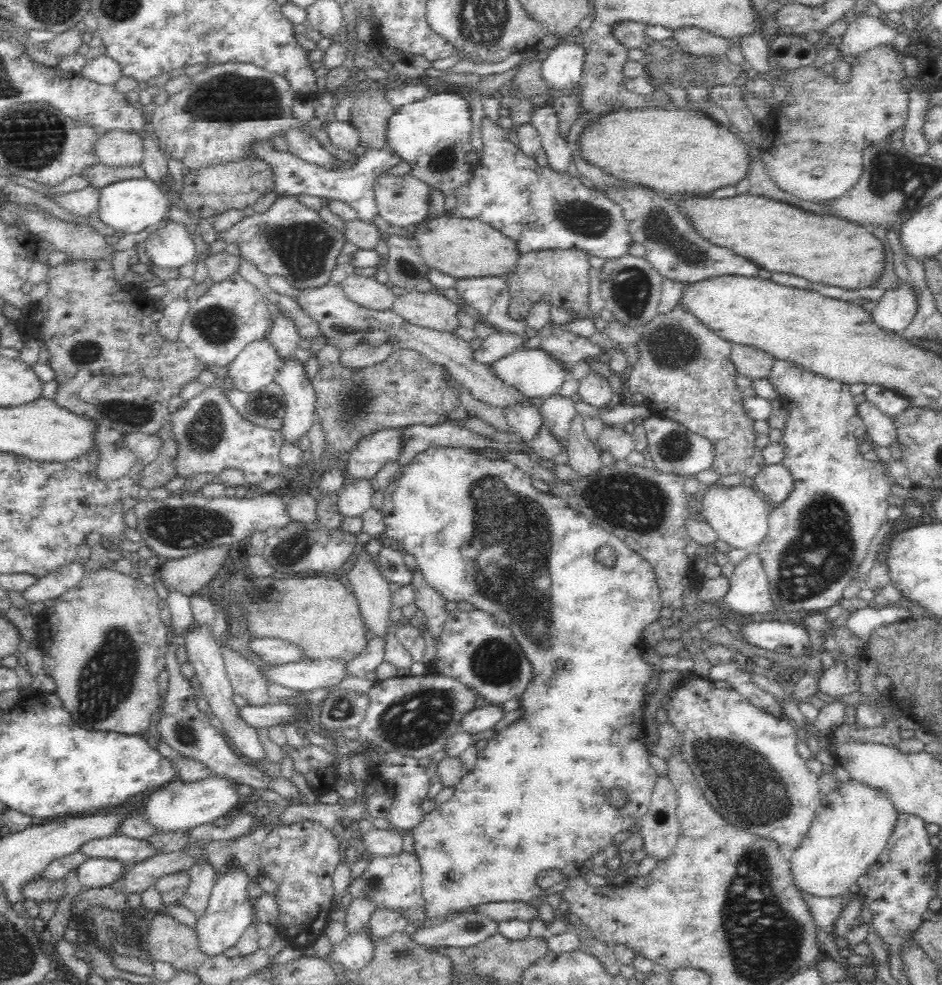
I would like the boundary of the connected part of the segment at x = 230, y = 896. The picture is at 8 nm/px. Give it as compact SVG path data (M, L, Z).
M230 863L223 868L220 874L217 874L216 881L210 887L205 907L196 916L196 924L194 924L197 947L204 956L211 958L224 954L224 950L232 948L237 943L244 928L248 924L254 923L254 916L251 912L252 901L248 899L246 892L250 879L248 871L237 863Z

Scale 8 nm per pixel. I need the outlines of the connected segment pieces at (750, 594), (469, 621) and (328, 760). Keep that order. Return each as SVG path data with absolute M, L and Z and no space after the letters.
M755 548L735 566L731 576L732 588L724 596L728 606L742 614L769 612L769 581L763 567L762 554Z
M475 608L470 611L450 611L437 639L437 647L434 663L438 671L472 685L490 703L521 698L534 678L533 662L521 648L512 629L494 620L486 611Z
M305 744L299 749L283 746L290 753L295 770L302 772L308 786L315 792L321 793L334 789L337 761L333 756L322 750L321 746Z

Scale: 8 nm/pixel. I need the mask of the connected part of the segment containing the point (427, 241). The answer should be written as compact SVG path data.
M447 213L420 224L415 230L414 238L420 248L420 258L427 266L455 279L503 278L514 274L522 253L516 240L491 224Z

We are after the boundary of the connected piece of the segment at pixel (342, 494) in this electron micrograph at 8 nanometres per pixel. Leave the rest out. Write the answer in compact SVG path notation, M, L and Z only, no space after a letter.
M356 477L338 491L338 506L345 517L361 516L372 504L375 488L370 477Z

